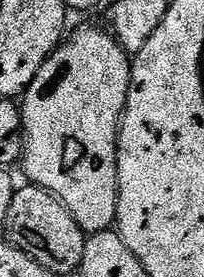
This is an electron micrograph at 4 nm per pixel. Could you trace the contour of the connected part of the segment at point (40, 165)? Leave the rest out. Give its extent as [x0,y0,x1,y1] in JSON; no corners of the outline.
[20,29,133,235]

